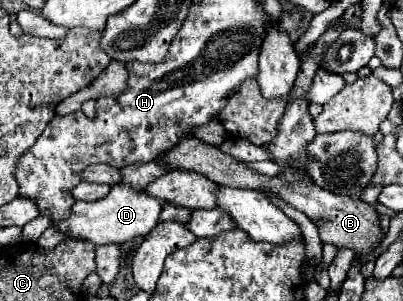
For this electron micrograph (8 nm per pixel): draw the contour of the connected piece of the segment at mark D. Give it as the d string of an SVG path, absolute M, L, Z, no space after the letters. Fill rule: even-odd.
M130 184L112 186L110 194L96 202L76 202L72 206L72 216L60 224L56 224L70 238L90 240L96 246L100 244L122 244L138 236L146 236L152 226L160 222L164 200L148 196L144 190L134 190Z

